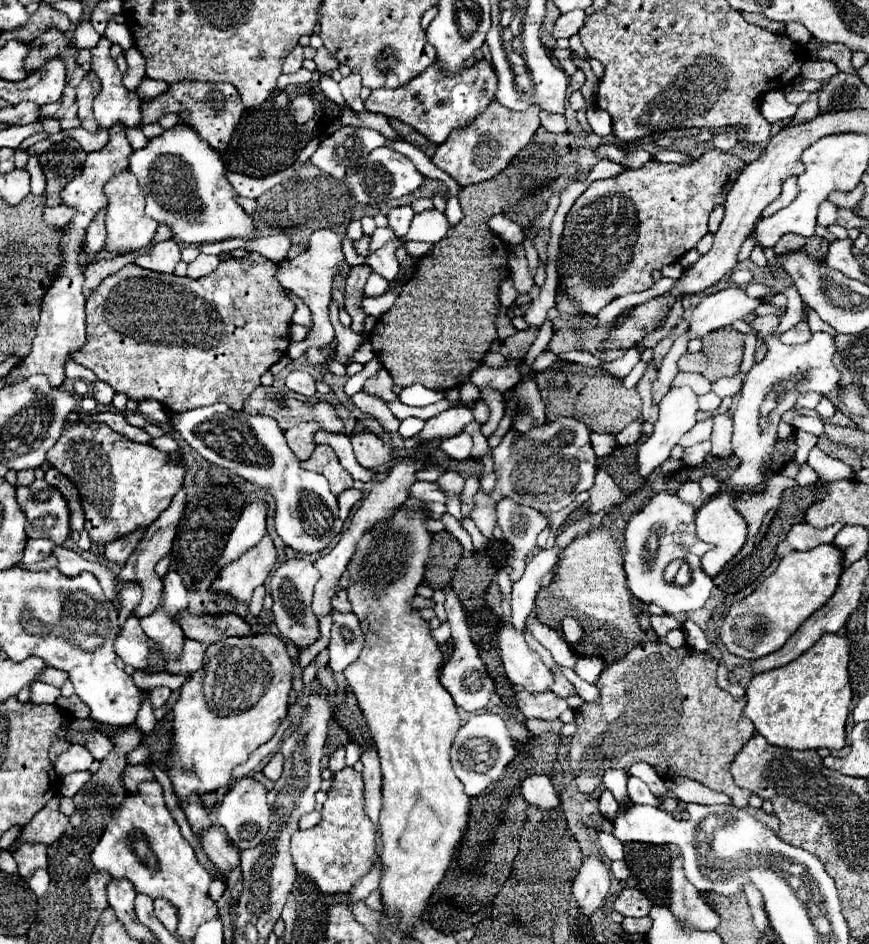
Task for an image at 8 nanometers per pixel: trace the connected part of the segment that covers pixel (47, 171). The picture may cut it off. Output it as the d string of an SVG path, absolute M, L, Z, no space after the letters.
M59 142L53 144L45 154L41 154L41 168L43 174L47 178L47 206L59 206L61 198L59 192L63 190L63 186L73 180L75 176L81 174L81 168L85 164L87 154L73 142L73 146L69 142Z

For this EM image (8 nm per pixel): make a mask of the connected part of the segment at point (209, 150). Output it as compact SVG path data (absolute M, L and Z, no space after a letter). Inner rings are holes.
M187 112L179 114L179 120L173 128L163 130L161 136L151 138L145 148L135 150L129 156L127 170L137 176L141 192L145 192L145 214L157 220L159 224L169 226L173 238L181 244L205 244L229 238L259 238L255 220L249 214L245 214L245 210L239 206L239 194L225 176L225 158L217 150L213 150L213 146L209 146L207 140L201 140L201 134L195 128L189 128L185 118ZM165 154L179 156L191 168L191 178L149 178L149 172Z

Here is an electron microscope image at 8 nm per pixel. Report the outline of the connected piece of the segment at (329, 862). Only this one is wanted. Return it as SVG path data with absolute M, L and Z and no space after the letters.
M343 768L331 776L327 802L321 810L321 822L309 830L299 830L291 838L291 856L295 870L313 880L323 894L349 892L369 868L373 868L375 834L373 822L365 816L365 782L353 768Z

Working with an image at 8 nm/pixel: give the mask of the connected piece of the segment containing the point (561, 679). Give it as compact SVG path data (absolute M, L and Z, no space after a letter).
M553 672L555 674L555 684L553 684L553 692L561 698L569 698L569 696L575 696L575 686L561 674L561 672Z

